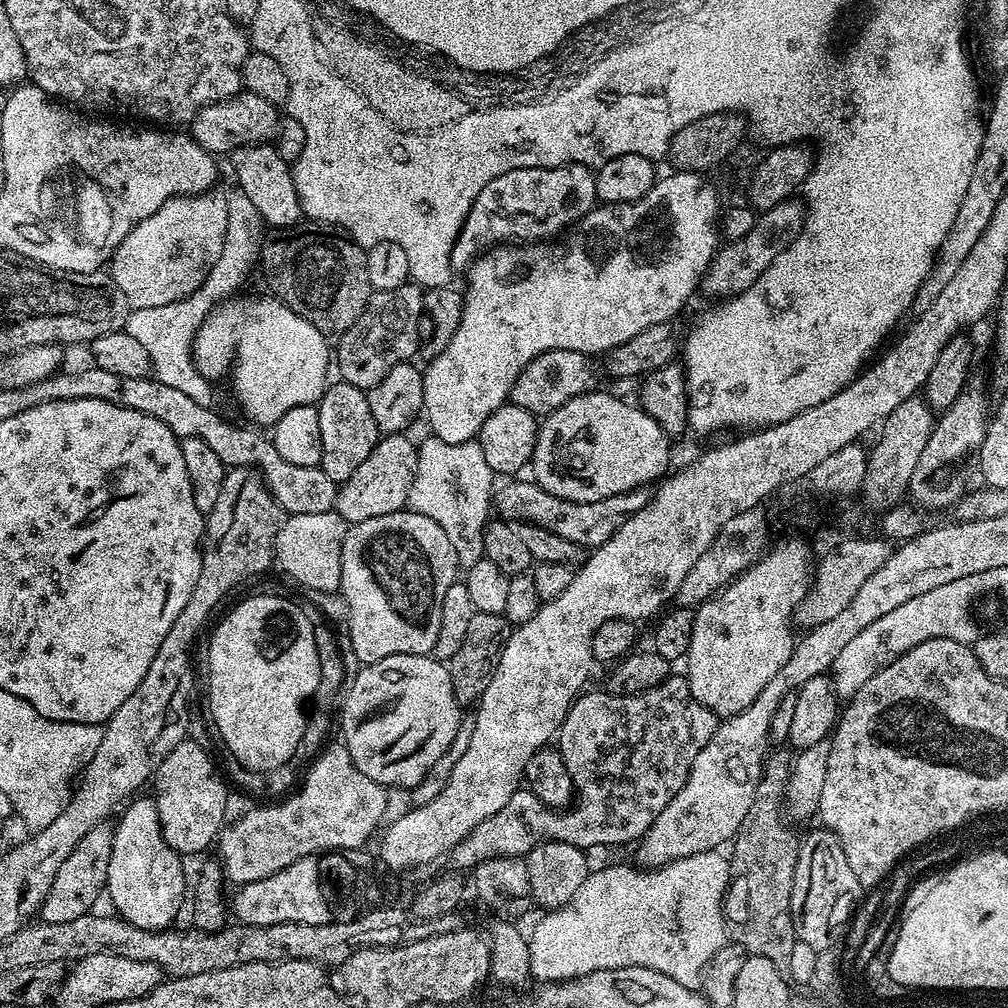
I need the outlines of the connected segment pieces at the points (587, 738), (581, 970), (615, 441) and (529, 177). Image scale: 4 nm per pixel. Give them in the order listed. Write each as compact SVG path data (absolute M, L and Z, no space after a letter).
M669 675L662 683L633 696L615 696L607 690L587 692L572 701L558 733L558 749L575 788L574 803L557 810L544 805L527 786L517 788L510 802L506 802L498 814L490 814L486 822L478 822L478 826L462 842L458 842L456 849L450 853L450 860L457 864L453 864L457 869L473 870L496 856L524 858L530 850L534 850L534 846L542 846L551 840L585 850L600 848L603 844L631 845L639 841L658 818L659 812L682 789L698 752L710 741L718 725L718 717L692 697L683 675Z
M715 850L692 854L689 857L678 858L677 861L670 861L669 864L662 865L661 868L649 868L641 870L639 867L628 864L612 864L609 868L600 868L589 871L586 882L578 886L578 894L570 898L561 908L554 908L543 913L544 917L533 926L532 932L527 933L528 945L530 946L530 970L533 977L540 982L551 982L554 980L573 980L579 976L585 976L596 970L605 970L606 966L642 967L645 964L652 964L655 968L661 968L664 972L671 973L687 983L697 981L701 965L704 960L718 952L726 943L726 925L724 923L724 894L728 891L728 879L732 877L730 860L727 855L723 856L723 851Z
M593 390L570 398L562 406L558 406L558 410L543 417L536 429L530 465L531 479L542 486L542 490L550 490L550 494L558 494L558 498L566 498L570 502L598 502L602 498L614 498L614 494L651 485L669 471L670 438L664 433L662 426L658 426L658 422L654 422L654 418L650 418L650 414L646 414L635 403L627 404L608 392L600 391Z
M565 164L563 168L519 168L498 174L474 198L470 214L452 247L452 267L466 270L476 257L497 244L523 246L548 242L551 236L571 229L577 220L597 207L596 173L584 164Z

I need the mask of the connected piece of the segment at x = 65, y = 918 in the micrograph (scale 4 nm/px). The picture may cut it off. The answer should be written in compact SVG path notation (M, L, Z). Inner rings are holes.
M103 822L94 826L74 851L70 858L58 866L58 874L42 902L38 916L43 923L57 924L58 922L70 922L74 918L82 918L93 911L99 896L103 897L108 882L108 867L110 866L110 850L112 849L113 825Z

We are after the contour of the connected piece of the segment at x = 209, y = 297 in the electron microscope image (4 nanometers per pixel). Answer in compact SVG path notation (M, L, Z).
M232 190L226 195L226 237L218 260L210 268L207 278L192 294L174 303L152 308L131 309L124 327L132 338L137 339L146 354L150 355L153 377L187 395L200 406L211 408L215 403L213 385L197 370L192 358L193 339L202 322L216 305L234 296L251 268L259 261L260 246L264 237L264 223L254 202L244 192Z

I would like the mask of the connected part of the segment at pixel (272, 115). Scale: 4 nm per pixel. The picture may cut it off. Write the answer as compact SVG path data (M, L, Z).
M241 90L228 100L219 100L203 108L190 122L190 135L198 146L213 154L231 154L247 144L266 144L275 137L282 119L277 105L258 98L258 94Z

